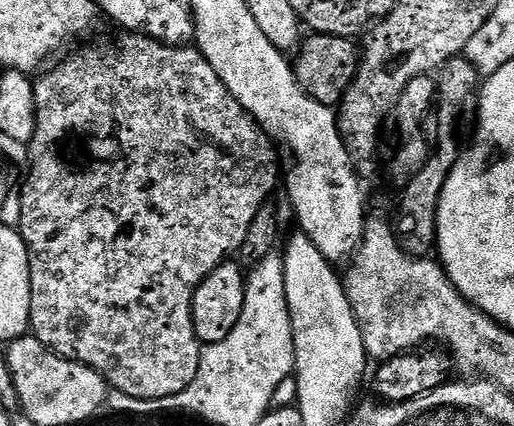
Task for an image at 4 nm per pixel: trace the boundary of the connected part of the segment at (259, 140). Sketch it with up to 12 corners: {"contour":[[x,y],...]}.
{"contour":[[197,46],[39,74],[32,334],[172,397],[279,190]]}

